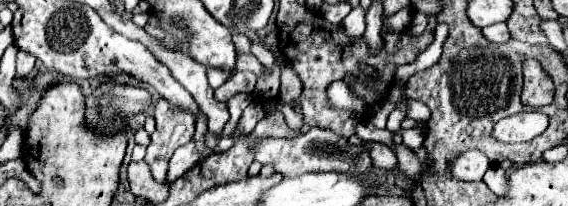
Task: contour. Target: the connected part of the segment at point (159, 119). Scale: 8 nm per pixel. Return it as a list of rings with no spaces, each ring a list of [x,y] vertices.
[[[158,99],[154,105],[156,131],[150,137],[150,145],[144,161],[150,165],[152,177],[160,183],[166,181],[168,161],[172,153],[192,141],[194,135],[194,115],[170,105],[166,99]]]

